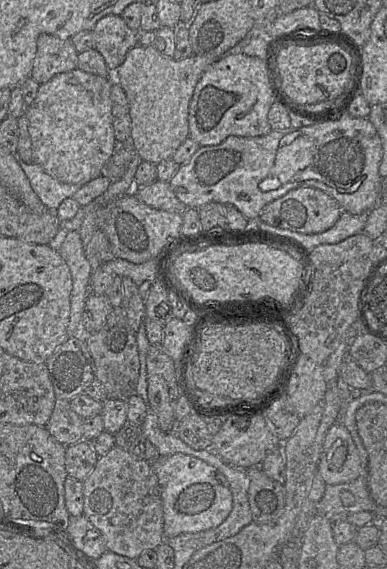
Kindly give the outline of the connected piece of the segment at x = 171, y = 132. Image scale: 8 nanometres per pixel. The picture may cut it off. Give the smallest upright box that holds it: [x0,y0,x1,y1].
[115,45,217,164]

